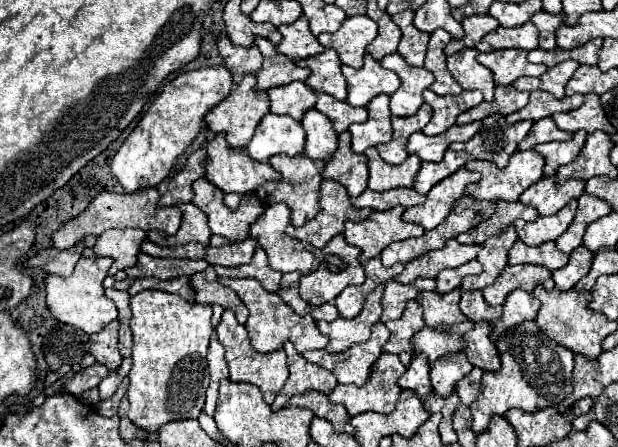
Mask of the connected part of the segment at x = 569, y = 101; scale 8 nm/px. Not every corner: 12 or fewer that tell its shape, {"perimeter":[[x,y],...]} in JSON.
{"perimeter":[[530,92],[530,102],[510,118],[536,120],[576,110],[582,94],[558,100],[552,94]]}

